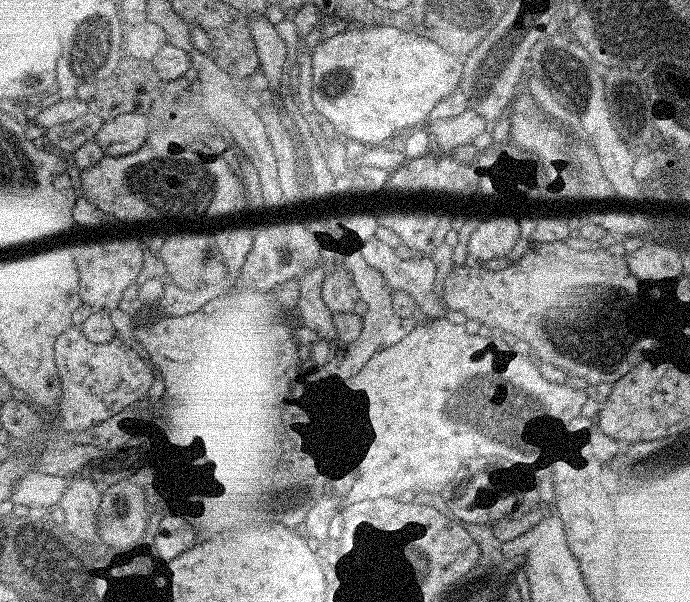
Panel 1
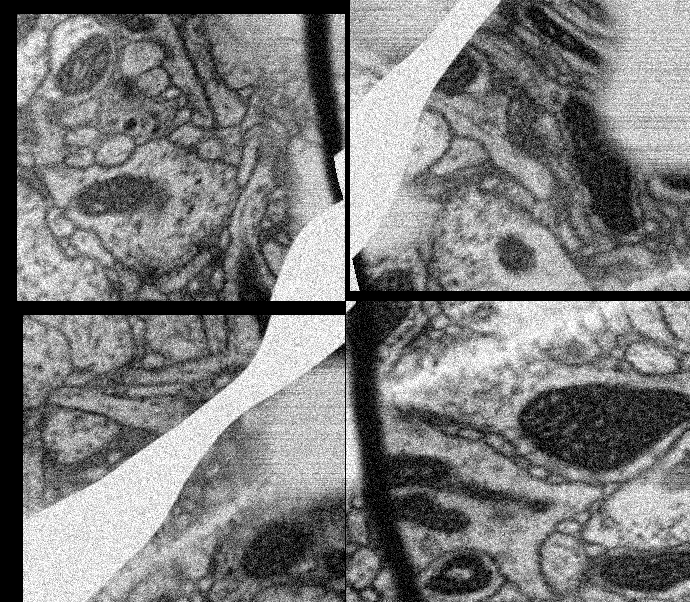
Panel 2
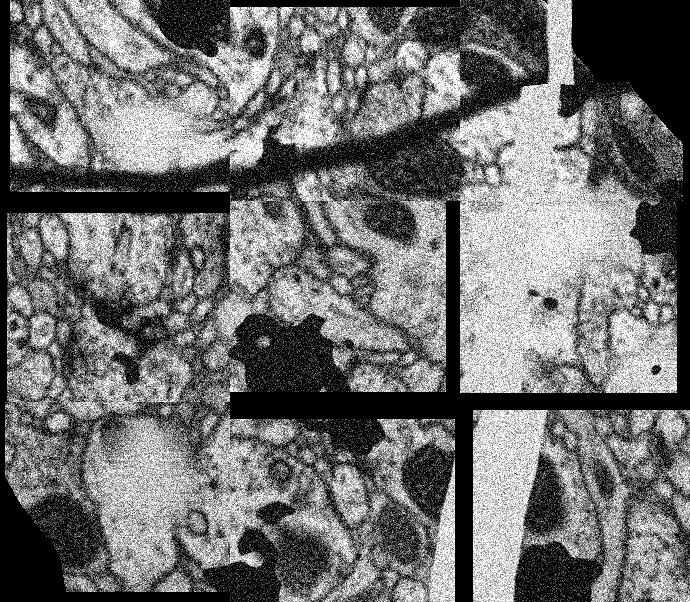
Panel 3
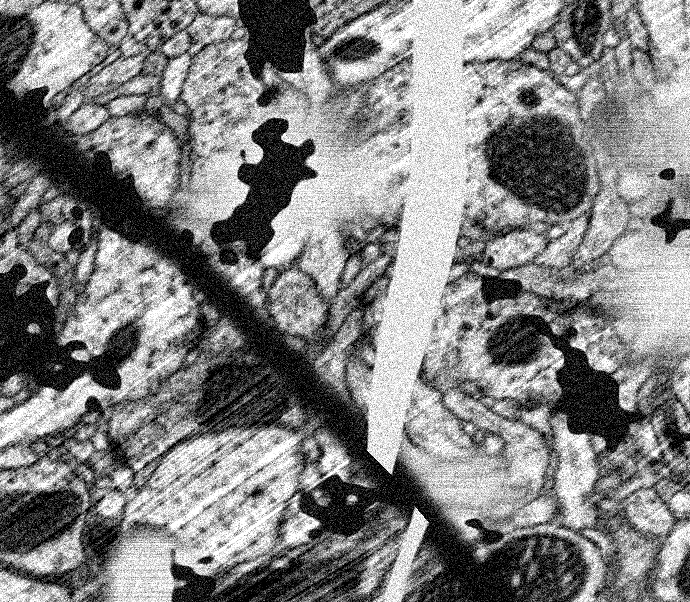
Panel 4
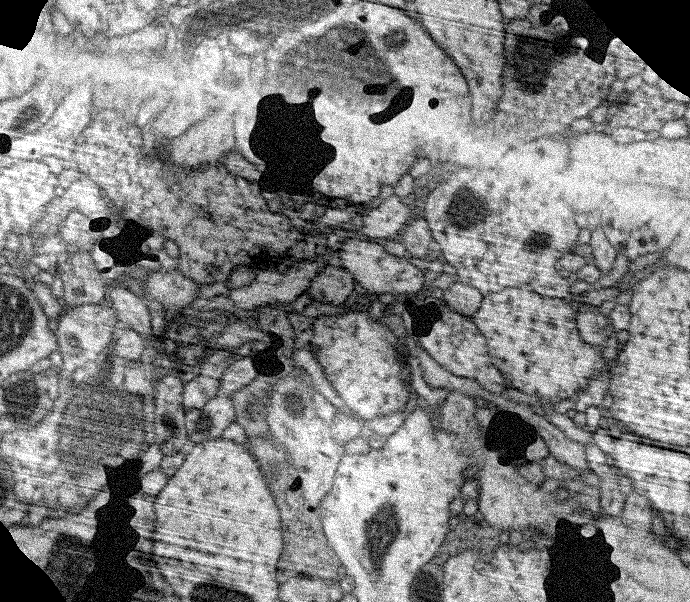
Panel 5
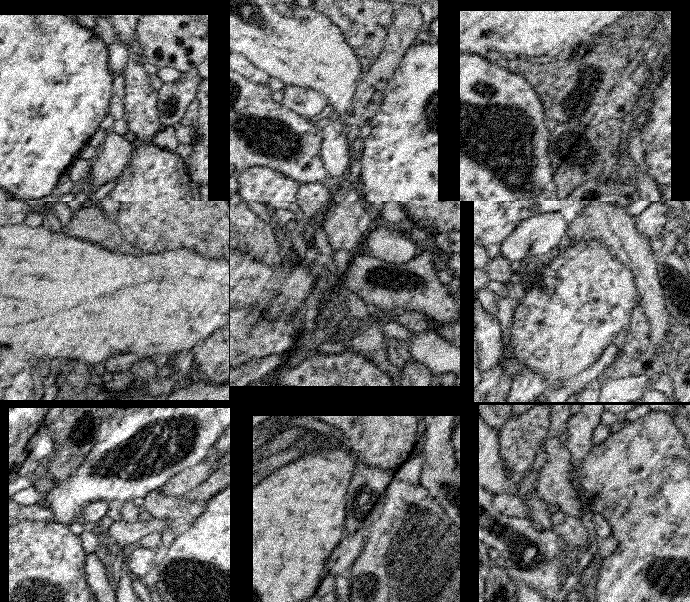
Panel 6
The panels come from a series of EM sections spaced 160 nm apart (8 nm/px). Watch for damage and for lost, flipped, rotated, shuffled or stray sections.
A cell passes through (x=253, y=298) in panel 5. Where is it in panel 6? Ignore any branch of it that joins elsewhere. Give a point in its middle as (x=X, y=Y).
(x=533, y=557)

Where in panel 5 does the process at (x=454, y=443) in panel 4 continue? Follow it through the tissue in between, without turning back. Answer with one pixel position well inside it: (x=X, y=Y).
(x=173, y=289)

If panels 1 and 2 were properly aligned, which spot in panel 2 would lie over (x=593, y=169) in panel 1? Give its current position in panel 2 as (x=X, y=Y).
(x=577, y=225)

